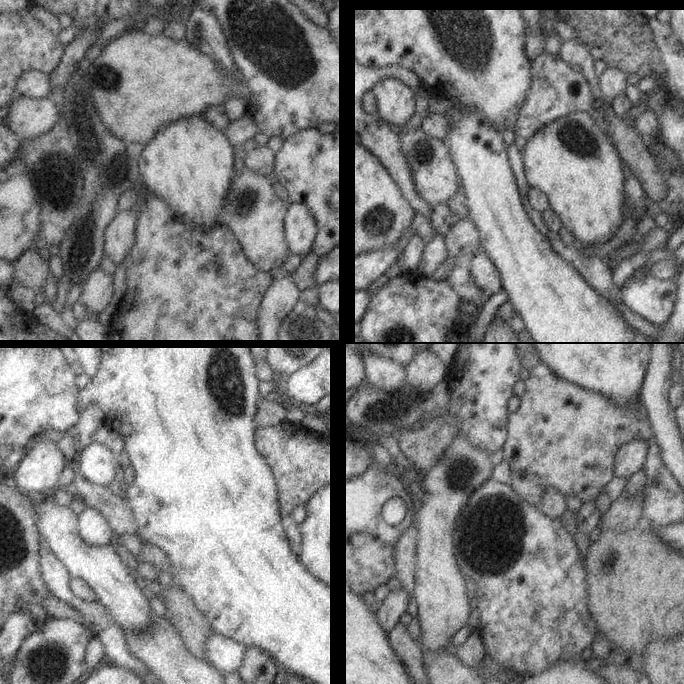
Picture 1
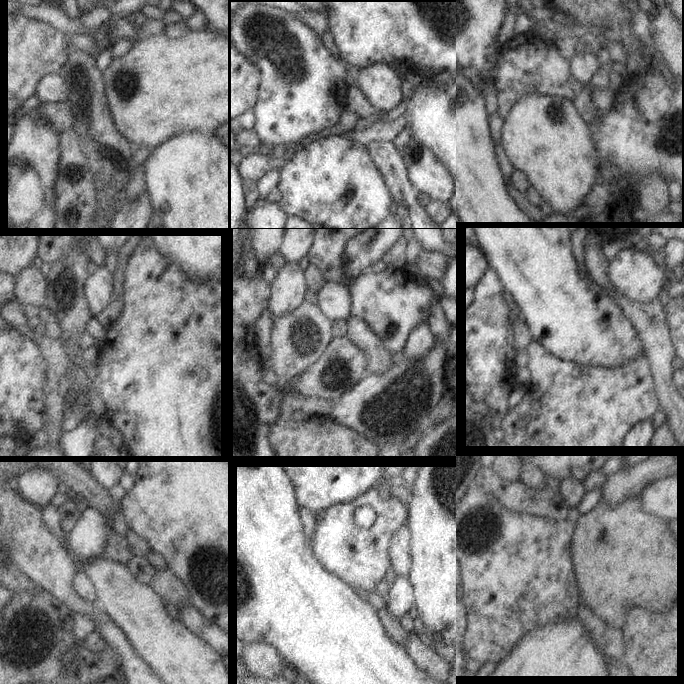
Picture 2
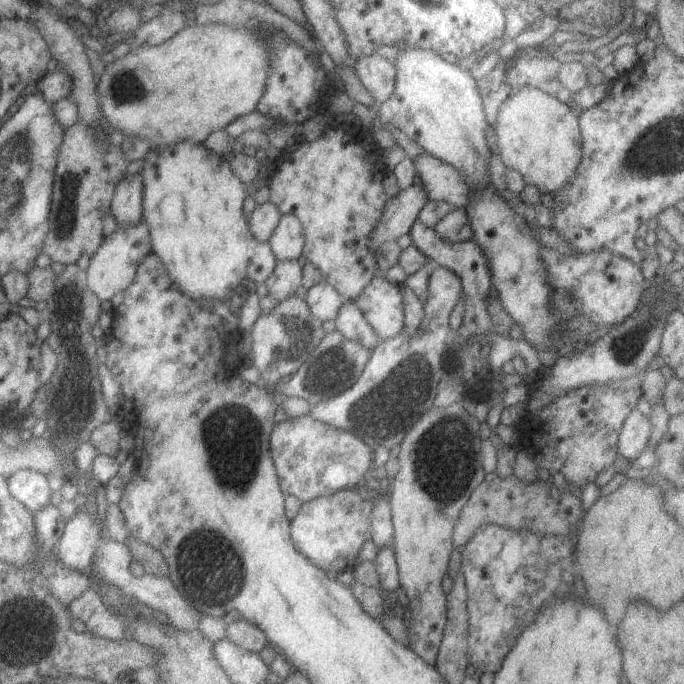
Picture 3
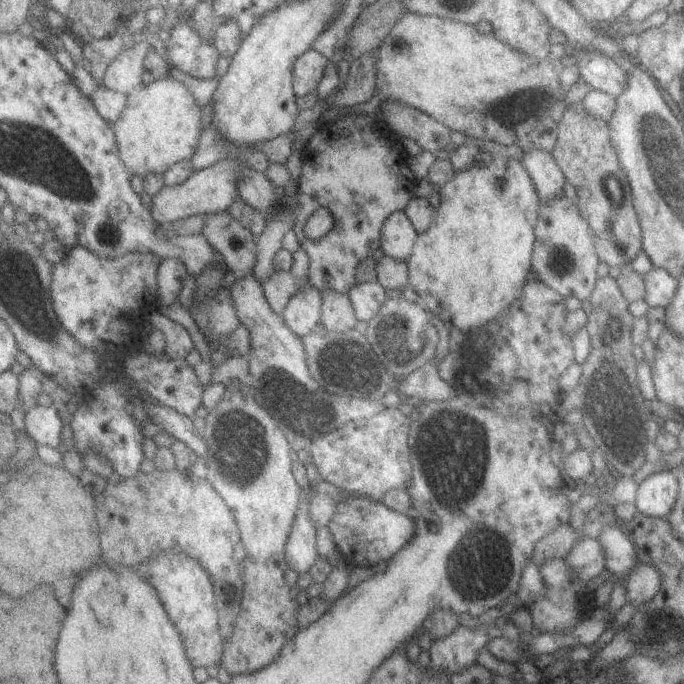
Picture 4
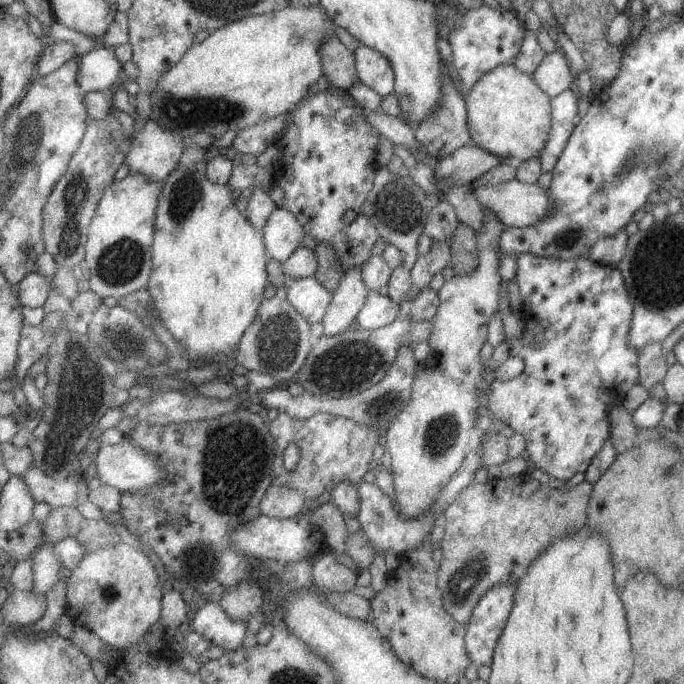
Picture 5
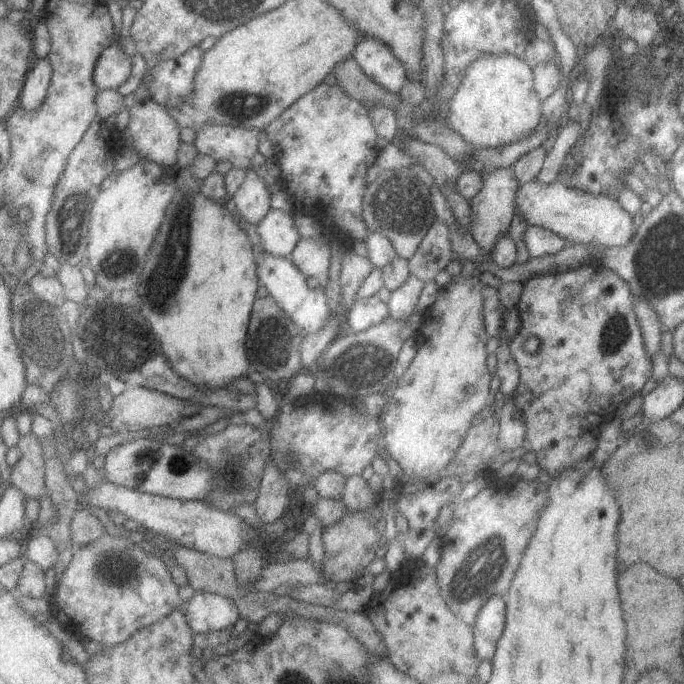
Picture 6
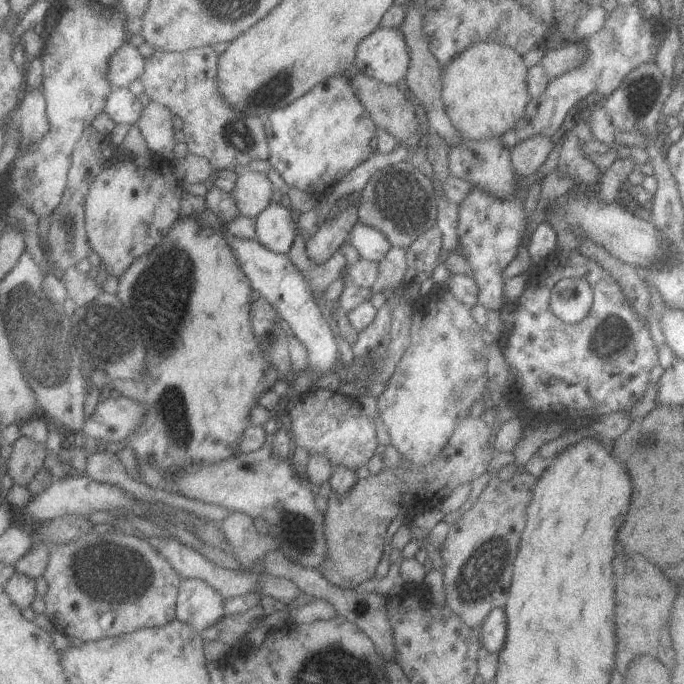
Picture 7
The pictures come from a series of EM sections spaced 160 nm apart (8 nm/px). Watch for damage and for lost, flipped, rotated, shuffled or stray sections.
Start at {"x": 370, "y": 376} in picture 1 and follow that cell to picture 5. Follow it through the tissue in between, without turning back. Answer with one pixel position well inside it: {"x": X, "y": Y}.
{"x": 351, "y": 293}

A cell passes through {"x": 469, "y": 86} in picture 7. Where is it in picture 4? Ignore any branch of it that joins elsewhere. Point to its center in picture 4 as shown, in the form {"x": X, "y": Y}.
{"x": 161, "y": 122}

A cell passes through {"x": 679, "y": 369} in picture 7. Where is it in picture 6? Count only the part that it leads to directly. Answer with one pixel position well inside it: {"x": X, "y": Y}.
{"x": 667, "y": 395}

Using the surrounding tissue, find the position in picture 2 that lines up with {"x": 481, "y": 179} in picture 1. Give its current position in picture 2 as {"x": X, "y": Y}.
{"x": 466, "y": 163}

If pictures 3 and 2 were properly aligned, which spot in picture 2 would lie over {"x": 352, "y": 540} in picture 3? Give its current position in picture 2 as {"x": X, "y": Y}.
{"x": 361, "y": 550}

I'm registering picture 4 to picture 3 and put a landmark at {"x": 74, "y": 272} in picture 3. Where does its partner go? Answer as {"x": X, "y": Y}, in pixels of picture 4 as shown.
{"x": 609, "y": 272}

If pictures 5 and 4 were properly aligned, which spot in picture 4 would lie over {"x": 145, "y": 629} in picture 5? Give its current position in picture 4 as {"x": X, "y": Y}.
{"x": 538, "y": 629}

